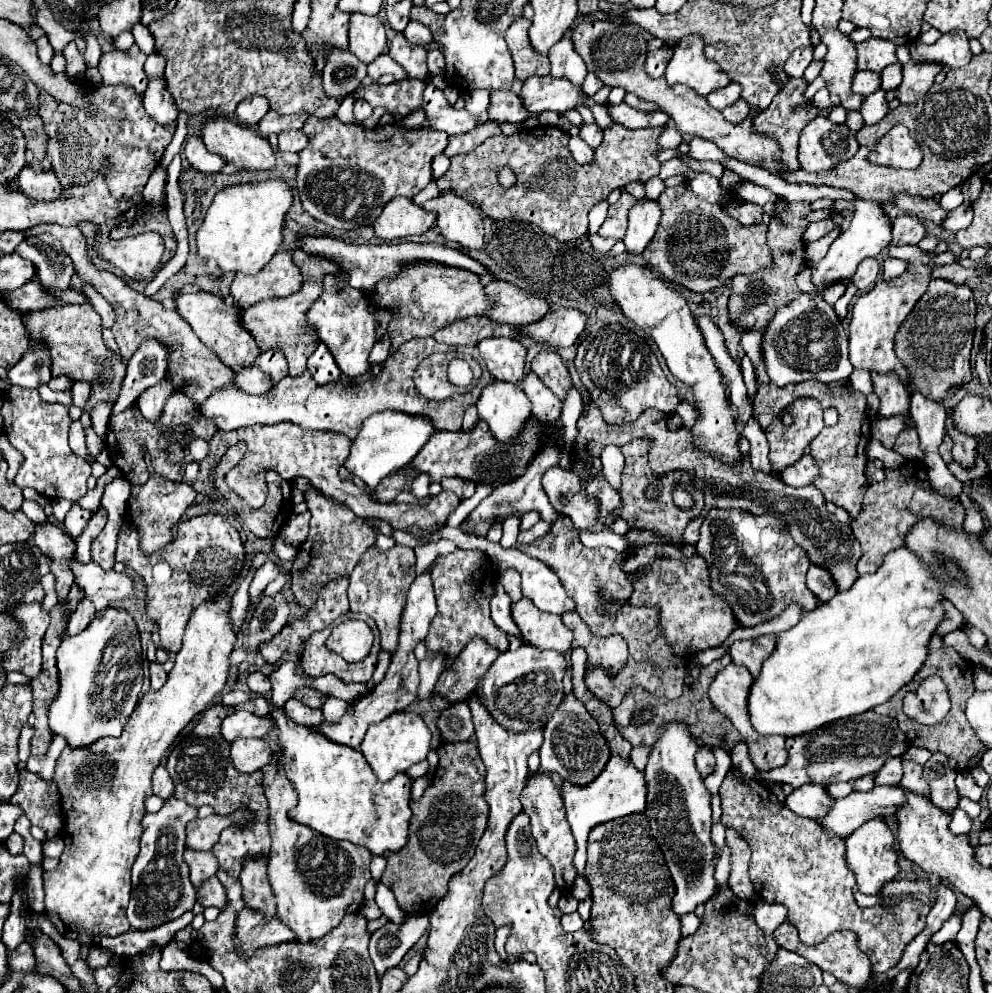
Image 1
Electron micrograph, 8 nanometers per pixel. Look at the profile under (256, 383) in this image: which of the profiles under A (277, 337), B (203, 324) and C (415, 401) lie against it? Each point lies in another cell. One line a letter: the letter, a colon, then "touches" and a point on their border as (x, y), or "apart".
A: apart
B: touches (244, 368)
C: touches (254, 394)

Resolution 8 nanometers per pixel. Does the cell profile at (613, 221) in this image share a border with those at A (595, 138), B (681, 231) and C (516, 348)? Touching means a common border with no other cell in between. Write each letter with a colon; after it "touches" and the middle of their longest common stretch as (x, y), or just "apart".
A: apart
B: apart
C: apart

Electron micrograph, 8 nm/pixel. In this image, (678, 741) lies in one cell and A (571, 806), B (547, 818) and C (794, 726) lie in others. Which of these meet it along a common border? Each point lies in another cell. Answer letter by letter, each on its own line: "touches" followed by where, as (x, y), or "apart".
A: touches (646, 790)
B: apart
C: apart

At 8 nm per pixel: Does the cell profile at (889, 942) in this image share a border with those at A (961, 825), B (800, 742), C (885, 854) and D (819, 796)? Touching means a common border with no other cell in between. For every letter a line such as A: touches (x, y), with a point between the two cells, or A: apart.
A: apart
B: touches (750, 777)
C: touches (846, 862)
D: touches (798, 814)

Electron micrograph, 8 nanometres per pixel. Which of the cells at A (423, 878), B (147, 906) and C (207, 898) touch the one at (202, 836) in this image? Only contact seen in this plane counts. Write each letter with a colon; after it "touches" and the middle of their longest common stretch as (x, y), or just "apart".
A: apart
B: touches (185, 830)
C: apart

